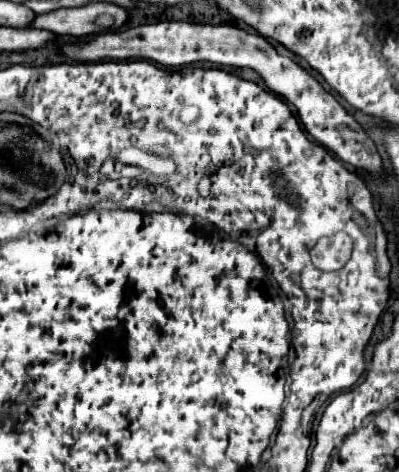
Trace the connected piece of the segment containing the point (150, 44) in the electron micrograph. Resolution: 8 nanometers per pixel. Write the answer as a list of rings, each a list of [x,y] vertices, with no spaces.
[[[161,21],[151,25],[141,25],[125,31],[107,31],[97,35],[93,41],[81,47],[65,47],[65,55],[77,61],[101,61],[101,59],[147,59],[159,65],[177,67],[197,61],[207,61],[215,65],[229,67],[251,67],[267,83],[267,87],[297,107],[297,113],[309,131],[309,135],[323,147],[333,151],[341,161],[369,171],[375,179],[383,179],[383,163],[377,153],[375,143],[363,131],[363,127],[343,109],[343,105],[327,93],[317,79],[313,79],[303,67],[299,67],[289,57],[283,57],[275,47],[261,35],[237,29],[233,25],[201,25],[185,21]]]

